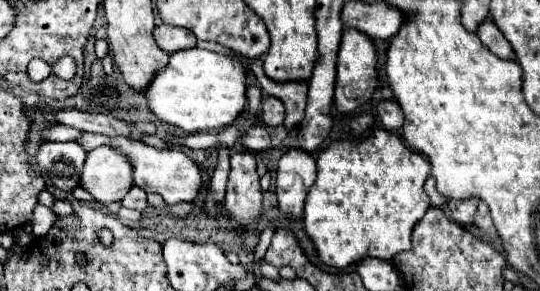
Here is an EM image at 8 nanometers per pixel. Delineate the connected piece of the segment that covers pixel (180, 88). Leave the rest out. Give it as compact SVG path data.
M199 47L175 51L165 69L157 71L143 91L149 111L161 121L181 127L187 133L203 133L229 125L245 107L247 75L237 59Z

